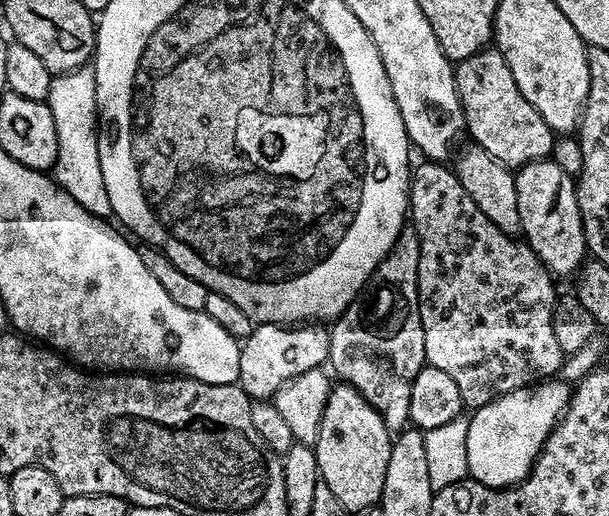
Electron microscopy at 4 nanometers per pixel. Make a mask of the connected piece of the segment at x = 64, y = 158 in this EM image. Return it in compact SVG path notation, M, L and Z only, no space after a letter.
M85 66L72 72L53 75L48 91L47 104L54 114L54 126L58 130L58 150L54 165L54 179L65 188L86 210L101 218L111 213L110 198L106 194L106 182L102 178L102 166L98 154L98 109L96 107L96 70Z

